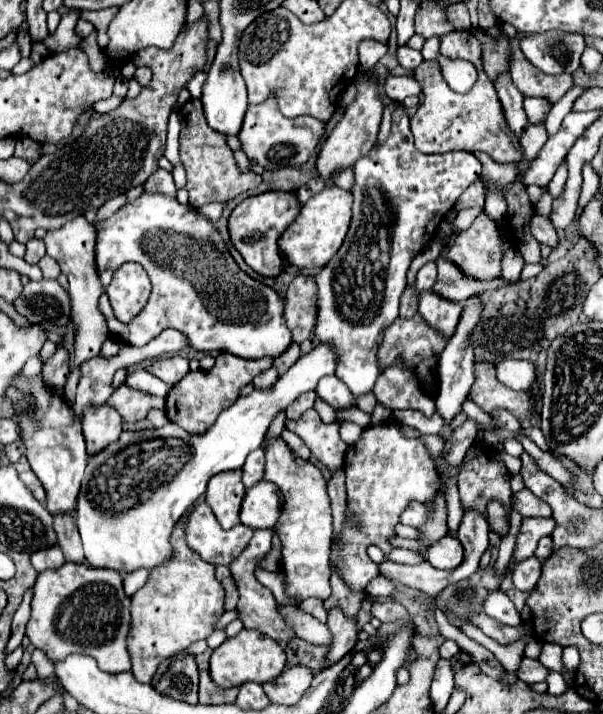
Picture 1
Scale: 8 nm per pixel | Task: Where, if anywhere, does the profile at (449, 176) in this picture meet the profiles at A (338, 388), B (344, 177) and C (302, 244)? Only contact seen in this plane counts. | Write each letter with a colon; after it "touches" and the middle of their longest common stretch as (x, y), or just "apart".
A: touches (349, 391)
B: touches (353, 180)
C: touches (346, 233)

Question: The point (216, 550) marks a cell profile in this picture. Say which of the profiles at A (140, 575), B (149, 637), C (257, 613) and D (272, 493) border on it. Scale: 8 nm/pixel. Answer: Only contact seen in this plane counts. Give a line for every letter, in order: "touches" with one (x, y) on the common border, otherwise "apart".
A: apart
B: touches (195, 551)
C: touches (244, 549)
D: touches (247, 526)

